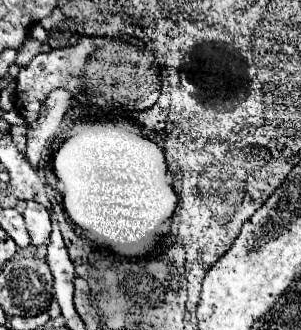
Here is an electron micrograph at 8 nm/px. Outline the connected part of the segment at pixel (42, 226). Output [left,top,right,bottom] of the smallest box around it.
[25,200,51,246]

